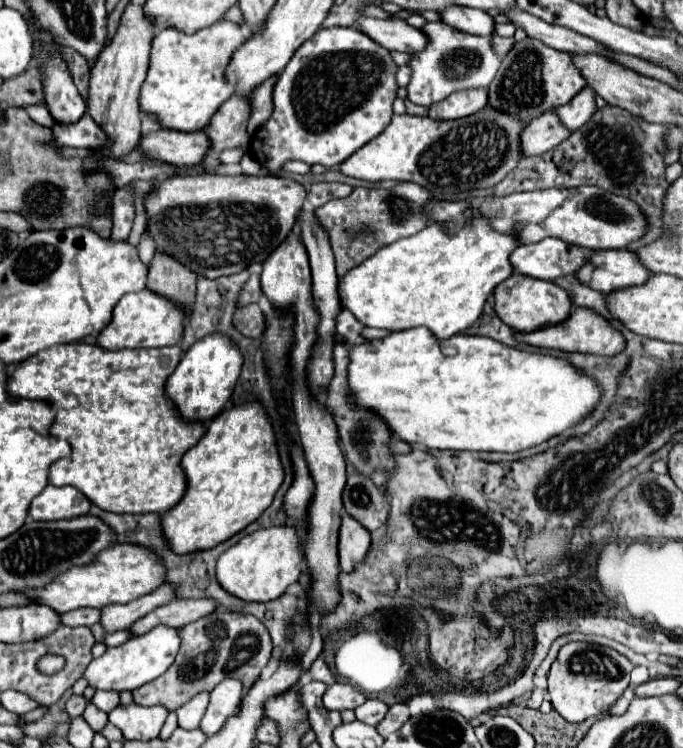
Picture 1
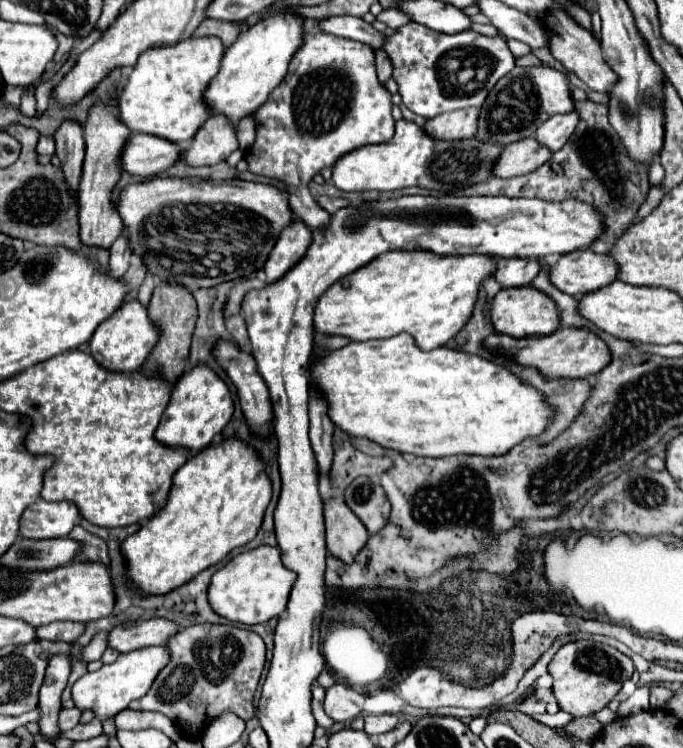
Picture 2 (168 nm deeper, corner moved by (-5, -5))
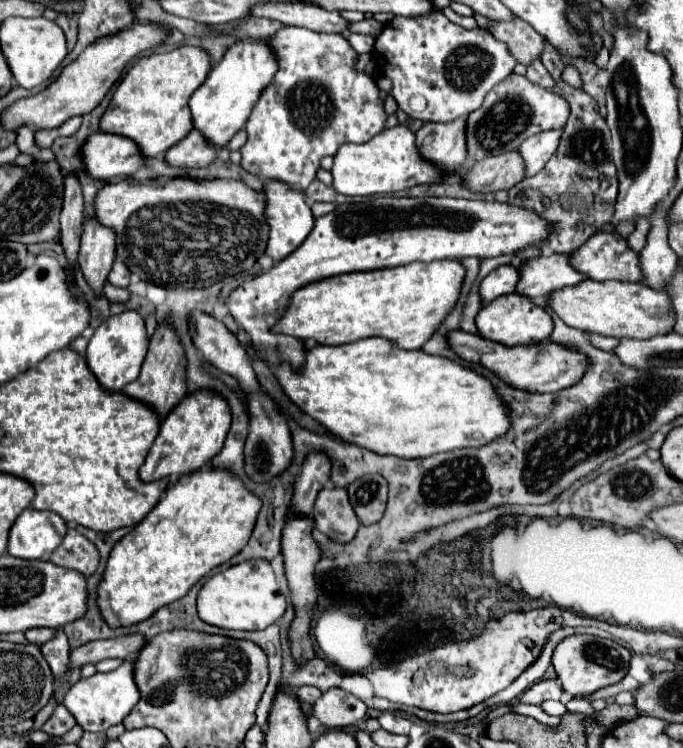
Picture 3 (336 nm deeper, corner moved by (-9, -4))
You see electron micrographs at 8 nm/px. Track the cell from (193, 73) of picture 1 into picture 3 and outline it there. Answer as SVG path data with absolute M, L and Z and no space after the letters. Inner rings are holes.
M180 46L164 54L140 58L118 84L102 116L100 130L132 138L146 158L164 154L194 130L188 100L202 86L208 72L210 54L198 46Z

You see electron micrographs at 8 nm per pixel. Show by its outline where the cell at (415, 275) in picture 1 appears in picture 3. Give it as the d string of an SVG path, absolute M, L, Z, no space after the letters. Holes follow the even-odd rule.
M440 260L440 262L412 262L408 266L394 266L392 270L372 270L364 274L340 274L336 278L328 278L324 282L316 282L300 288L292 296L292 306L286 310L284 318L274 326L280 334L290 334L302 340L316 340L320 344L350 344L370 336L382 336L394 340L404 350L422 348L436 328L446 320L446 316L454 310L462 282L466 276L466 268L458 260Z

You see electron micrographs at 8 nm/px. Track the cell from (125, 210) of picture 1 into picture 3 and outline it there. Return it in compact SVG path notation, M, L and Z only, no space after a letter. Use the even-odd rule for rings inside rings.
M114 260L112 270L110 270L110 274L108 274L108 280L110 280L114 286L126 288L126 286L130 284L130 270L124 266L124 262Z

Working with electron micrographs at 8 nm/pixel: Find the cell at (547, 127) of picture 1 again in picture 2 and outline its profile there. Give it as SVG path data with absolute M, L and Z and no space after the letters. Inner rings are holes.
M528 137L522 139L520 143L512 143L502 149L500 157L492 165L492 175L500 179L526 175L536 171L548 159L550 159L548 151L544 151L544 147L536 147L536 141Z

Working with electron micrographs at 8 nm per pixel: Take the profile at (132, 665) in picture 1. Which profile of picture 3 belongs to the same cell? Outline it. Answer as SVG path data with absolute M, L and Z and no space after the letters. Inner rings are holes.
M124 660L112 672L96 672L90 678L80 678L64 696L62 704L74 714L76 722L88 732L108 730L114 724L120 724L124 716L136 706L140 700L140 692L136 690L136 682L132 678L132 660Z

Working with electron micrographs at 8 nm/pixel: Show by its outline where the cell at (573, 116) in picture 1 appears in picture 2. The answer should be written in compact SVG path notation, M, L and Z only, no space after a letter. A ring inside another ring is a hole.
M568 113L568 115L556 115L552 119L548 119L546 123L542 123L534 135L534 139L546 147L548 151L556 153L572 135L572 131L576 129L576 113Z

